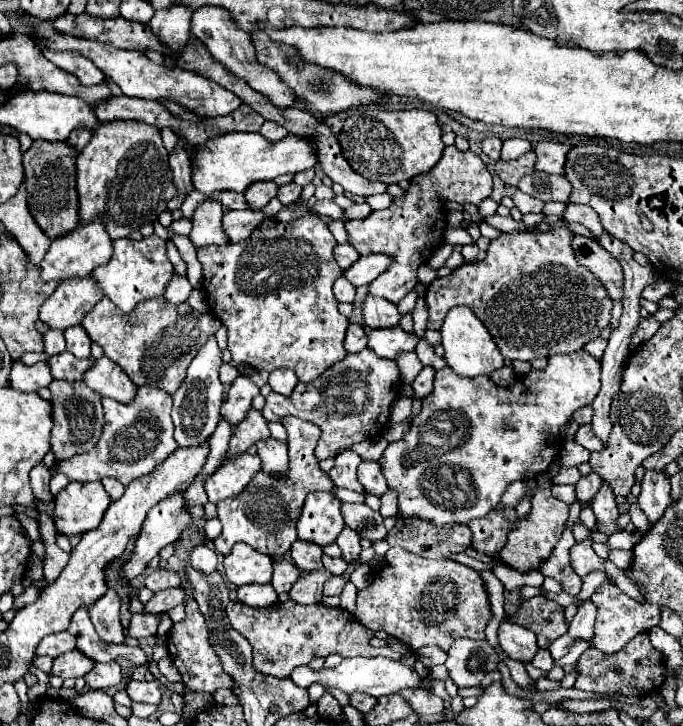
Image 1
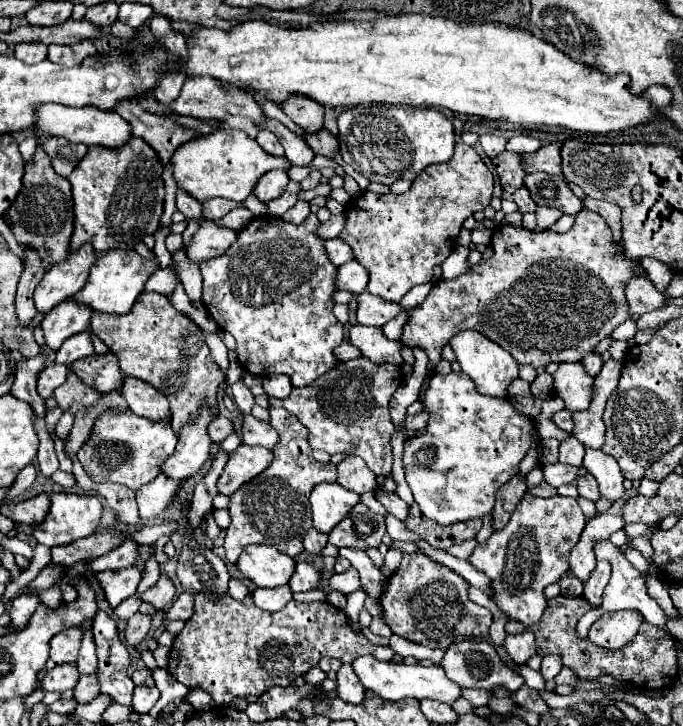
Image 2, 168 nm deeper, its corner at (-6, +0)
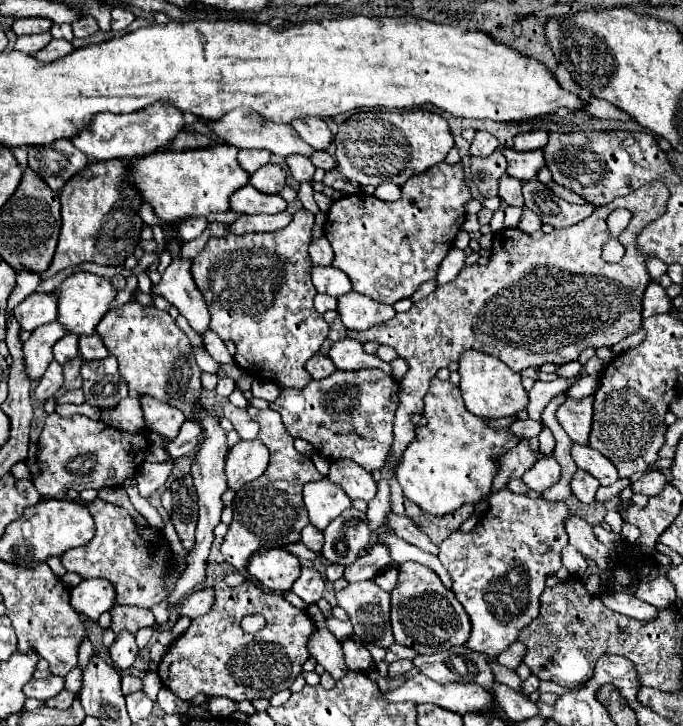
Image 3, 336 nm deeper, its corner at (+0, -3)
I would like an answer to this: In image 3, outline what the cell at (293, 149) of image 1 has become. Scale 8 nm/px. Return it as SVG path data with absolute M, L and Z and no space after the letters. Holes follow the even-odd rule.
M216 143L206 149L186 149L186 151L164 151L164 153L152 153L142 159L136 159L132 163L132 175L130 179L138 185L142 197L152 205L154 213L166 221L168 227L176 225L180 219L192 217L192 215L208 215L210 211L228 211L230 209L230 197L242 189L242 185L248 185L248 173L238 165L238 149L234 145Z

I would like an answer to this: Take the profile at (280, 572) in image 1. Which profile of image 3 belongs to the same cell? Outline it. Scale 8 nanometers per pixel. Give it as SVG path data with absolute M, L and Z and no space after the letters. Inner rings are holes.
M302 567L300 577L292 585L292 591L298 597L302 597L308 605L310 603L318 603L322 599L322 593L324 593L324 579L322 579L322 575L316 569Z

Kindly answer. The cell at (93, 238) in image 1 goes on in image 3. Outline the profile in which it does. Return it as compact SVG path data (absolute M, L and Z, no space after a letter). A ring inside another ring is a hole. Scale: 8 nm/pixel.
M32 293L14 309L20 327L26 331L34 331L36 327L54 321L56 313L58 313L56 293Z

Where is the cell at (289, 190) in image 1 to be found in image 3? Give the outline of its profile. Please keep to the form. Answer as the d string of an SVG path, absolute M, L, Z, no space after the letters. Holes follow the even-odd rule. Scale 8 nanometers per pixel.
M246 185L242 189L238 189L232 199L230 199L230 209L238 211L238 213L280 213L286 209L286 201L280 195L264 195L260 191L256 191L252 185Z

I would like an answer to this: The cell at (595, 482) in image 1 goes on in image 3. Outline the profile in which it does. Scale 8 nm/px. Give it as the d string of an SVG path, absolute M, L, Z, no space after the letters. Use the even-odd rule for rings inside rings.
M578 469L572 477L572 493L582 501L582 503L594 503L594 495L600 483L586 471Z

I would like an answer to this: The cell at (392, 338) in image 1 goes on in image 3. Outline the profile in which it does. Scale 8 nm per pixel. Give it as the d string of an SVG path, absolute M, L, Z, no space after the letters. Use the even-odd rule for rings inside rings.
M344 337L336 341L328 353L328 357L334 361L336 369L342 371L352 371L352 369L382 369L384 373L390 373L390 365L376 355L368 355L364 351L364 345L360 341L354 341L354 337Z

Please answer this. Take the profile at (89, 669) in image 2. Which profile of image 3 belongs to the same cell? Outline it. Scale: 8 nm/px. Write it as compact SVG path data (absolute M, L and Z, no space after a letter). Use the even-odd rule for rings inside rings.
M76 665L68 675L66 675L66 689L68 691L80 691L82 687L82 669Z

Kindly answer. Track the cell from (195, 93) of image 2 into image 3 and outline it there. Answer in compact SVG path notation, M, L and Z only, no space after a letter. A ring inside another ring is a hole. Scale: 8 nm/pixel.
M234 109L230 113L226 113L226 117L222 117L222 121L202 121L214 137L222 139L228 145L234 145L238 149L268 149L272 151L272 155L278 157L288 157L294 153L306 155L310 157L310 153L314 149L310 149L310 145L306 145L298 133L292 129L292 125L278 125L274 121L262 121L262 117L254 117L254 113L246 113L246 109Z

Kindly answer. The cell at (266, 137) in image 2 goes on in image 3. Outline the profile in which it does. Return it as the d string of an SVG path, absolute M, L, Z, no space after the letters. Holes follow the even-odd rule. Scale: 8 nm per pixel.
M242 149L238 153L238 163L244 171L248 171L248 175L252 175L256 169L270 163L270 157L272 153L266 153L266 149Z

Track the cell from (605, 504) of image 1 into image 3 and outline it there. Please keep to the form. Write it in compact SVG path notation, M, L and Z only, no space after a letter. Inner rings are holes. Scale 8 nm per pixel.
M574 443L572 457L574 457L578 469L588 471L592 477L596 477L600 481L600 485L608 487L608 485L618 481L616 467L600 451L596 451L596 449L588 447L588 445L576 445Z

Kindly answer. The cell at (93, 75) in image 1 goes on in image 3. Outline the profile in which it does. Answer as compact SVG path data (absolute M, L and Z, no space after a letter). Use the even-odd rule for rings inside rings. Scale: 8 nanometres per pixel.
M52 39L40 53L36 53L36 59L42 63L50 63L50 61L58 61L58 59L70 55L72 51L74 51L74 45L70 41Z

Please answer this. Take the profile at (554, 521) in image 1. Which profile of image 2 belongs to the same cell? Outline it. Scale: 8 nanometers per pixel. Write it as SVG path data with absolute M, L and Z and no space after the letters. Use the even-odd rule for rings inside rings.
M524 494L510 522L474 548L468 562L490 578L490 600L504 612L506 620L520 622L526 628L540 622L546 610L544 588L558 582L568 570L570 550L578 544L584 526L586 518L576 498L536 498Z

